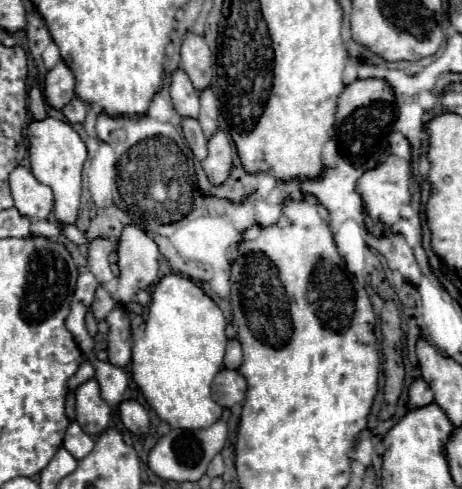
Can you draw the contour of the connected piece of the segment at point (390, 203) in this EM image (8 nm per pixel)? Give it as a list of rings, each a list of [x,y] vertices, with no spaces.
[[[390,154],[378,168],[366,172],[360,180],[358,180],[358,188],[356,188],[364,200],[366,206],[366,214],[378,222],[382,222],[386,228],[390,228],[394,222],[400,220],[400,208],[410,202],[412,192],[410,192],[410,164],[396,158],[394,154]]]

